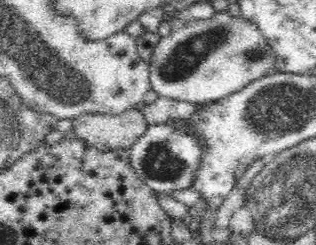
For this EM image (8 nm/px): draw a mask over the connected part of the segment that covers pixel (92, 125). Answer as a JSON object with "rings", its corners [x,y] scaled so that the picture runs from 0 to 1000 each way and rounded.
{"rings":[[[411,441],[380,469],[259,469],[231,490],[237,567],[323,616],[405,612],[472,510],[443,449]]]}

